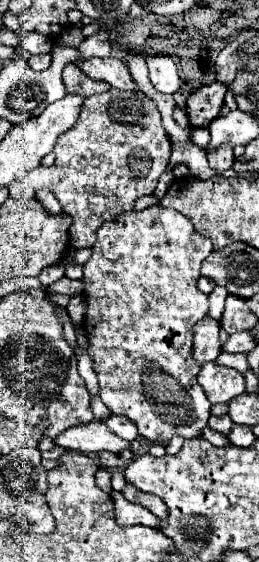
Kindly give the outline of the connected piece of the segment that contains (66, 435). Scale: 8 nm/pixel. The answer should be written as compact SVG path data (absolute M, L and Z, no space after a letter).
M93 420L89 424L79 424L63 430L55 438L57 446L63 446L67 450L77 450L83 454L99 454L103 450L109 452L123 452L131 448L131 442L119 438L115 432L111 432L103 422Z

